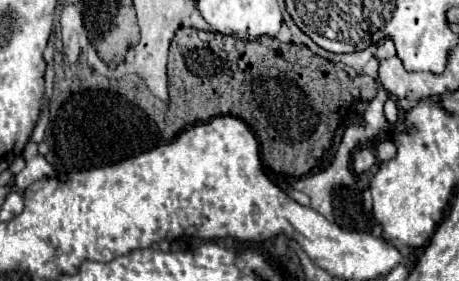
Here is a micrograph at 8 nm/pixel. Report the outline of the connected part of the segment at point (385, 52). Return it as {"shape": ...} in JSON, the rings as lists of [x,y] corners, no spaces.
{"shape":[[[391,36],[383,38],[383,42],[379,42],[379,46],[377,46],[377,60],[389,58],[389,56],[395,56],[395,44],[393,44]]]}

